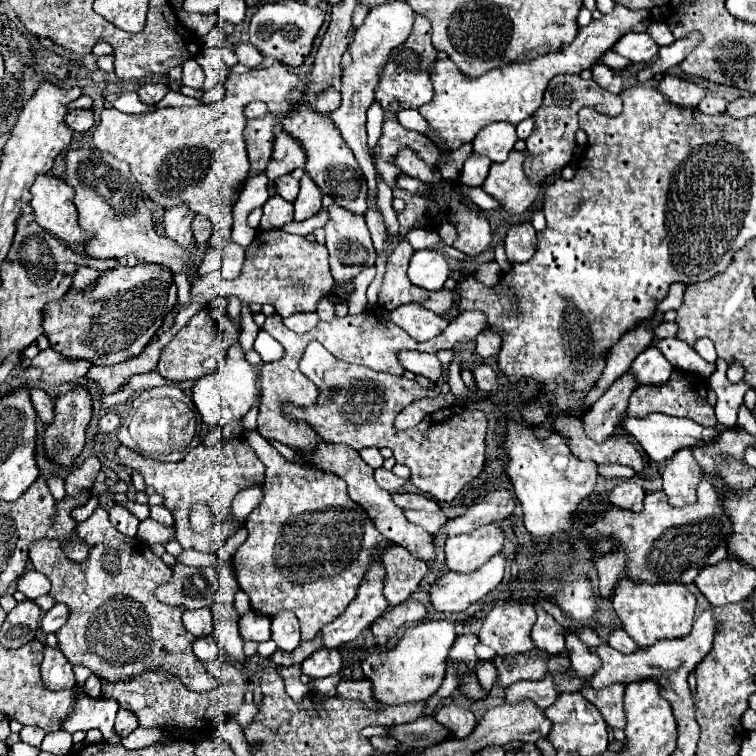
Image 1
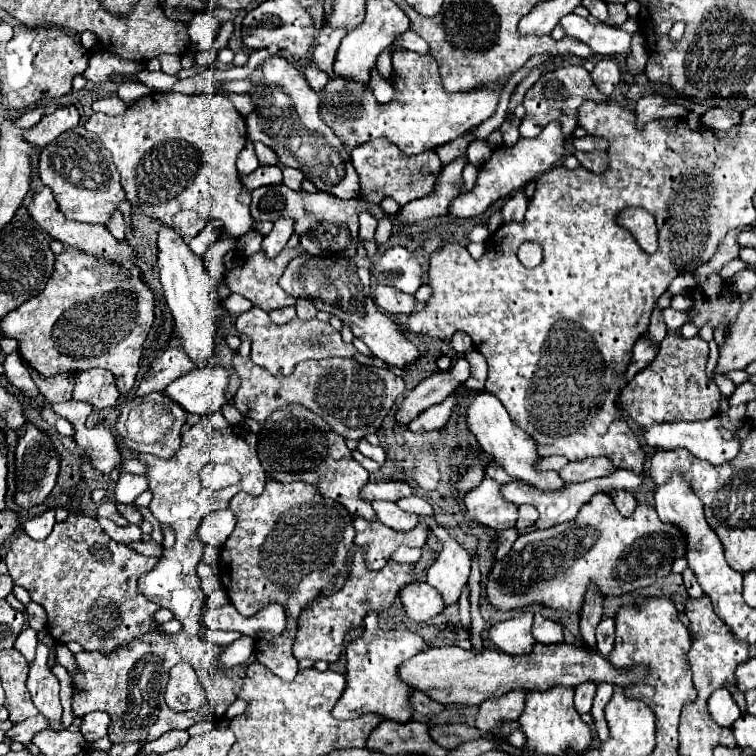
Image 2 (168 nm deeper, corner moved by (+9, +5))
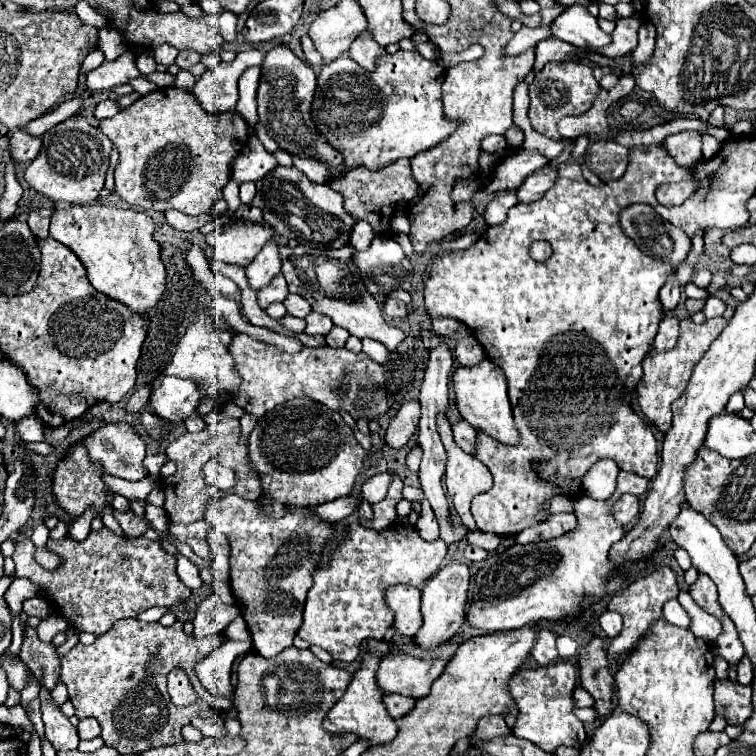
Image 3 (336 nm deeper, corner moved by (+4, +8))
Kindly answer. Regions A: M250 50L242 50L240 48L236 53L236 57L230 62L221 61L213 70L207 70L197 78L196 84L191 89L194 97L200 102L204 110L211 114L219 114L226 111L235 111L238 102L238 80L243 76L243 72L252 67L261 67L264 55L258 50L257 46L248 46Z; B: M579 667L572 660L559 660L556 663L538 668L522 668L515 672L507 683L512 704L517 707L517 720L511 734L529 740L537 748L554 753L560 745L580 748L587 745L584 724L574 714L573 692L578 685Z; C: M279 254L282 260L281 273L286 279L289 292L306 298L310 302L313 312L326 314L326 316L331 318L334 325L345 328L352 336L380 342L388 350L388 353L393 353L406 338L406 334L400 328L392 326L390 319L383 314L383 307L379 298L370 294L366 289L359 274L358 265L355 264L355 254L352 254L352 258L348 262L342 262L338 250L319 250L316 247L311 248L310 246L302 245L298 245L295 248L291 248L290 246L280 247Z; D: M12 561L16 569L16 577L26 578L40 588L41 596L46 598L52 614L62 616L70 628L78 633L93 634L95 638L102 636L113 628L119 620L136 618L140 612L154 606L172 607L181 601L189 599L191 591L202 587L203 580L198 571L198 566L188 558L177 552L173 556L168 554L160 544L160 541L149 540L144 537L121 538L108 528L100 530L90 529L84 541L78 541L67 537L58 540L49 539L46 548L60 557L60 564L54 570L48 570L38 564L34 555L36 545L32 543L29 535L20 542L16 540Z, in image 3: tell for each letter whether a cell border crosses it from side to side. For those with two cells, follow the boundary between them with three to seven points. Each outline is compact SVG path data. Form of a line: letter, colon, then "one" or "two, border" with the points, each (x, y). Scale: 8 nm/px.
A: one
B: one
C: one
D: two, border (174, 556), (177, 577), (191, 590)

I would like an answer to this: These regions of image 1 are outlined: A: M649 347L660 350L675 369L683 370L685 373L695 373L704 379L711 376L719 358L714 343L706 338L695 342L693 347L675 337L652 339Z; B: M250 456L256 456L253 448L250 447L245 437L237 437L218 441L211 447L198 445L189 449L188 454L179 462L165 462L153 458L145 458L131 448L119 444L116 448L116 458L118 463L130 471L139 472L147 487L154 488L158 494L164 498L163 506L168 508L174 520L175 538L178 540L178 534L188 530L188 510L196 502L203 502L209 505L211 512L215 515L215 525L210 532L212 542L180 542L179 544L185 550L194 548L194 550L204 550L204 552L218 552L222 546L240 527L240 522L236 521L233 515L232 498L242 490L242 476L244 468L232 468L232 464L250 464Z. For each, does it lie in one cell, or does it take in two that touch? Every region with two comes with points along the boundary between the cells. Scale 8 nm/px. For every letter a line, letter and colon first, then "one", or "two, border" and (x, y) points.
A: two, border (693, 346), (693, 349), (701, 357), (714, 364)
B: one

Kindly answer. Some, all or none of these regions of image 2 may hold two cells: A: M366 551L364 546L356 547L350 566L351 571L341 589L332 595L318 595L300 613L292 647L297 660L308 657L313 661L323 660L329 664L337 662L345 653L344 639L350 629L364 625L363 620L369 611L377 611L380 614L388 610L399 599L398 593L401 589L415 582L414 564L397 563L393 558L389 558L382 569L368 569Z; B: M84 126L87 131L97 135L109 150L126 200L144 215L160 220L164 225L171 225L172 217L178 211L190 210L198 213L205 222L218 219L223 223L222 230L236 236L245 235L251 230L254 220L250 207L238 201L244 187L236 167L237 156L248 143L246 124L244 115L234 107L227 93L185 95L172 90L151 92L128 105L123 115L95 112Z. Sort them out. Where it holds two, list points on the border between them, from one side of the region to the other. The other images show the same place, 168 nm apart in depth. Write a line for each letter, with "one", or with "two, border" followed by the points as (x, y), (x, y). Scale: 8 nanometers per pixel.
A: one
B: one

